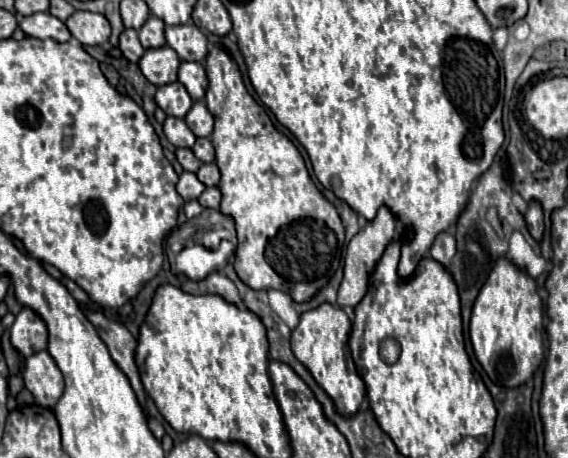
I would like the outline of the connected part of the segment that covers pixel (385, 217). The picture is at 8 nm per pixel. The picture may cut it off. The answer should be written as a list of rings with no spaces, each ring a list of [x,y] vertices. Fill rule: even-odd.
[[[379,208],[377,216],[373,220],[369,220],[365,224],[365,228],[359,230],[351,238],[351,242],[347,246],[347,256],[345,256],[345,276],[343,276],[343,282],[341,282],[341,288],[339,288],[339,298],[337,298],[339,306],[357,306],[359,304],[359,300],[367,292],[369,274],[373,272],[383,250],[395,238],[395,234],[397,234],[397,216],[393,216],[393,212],[389,212],[389,208]]]

